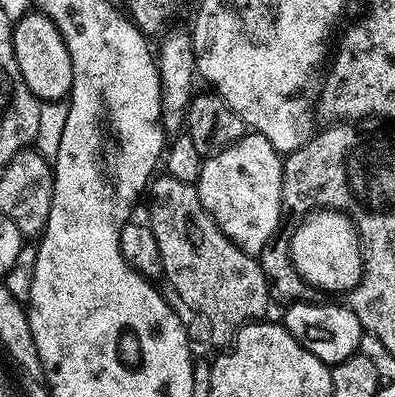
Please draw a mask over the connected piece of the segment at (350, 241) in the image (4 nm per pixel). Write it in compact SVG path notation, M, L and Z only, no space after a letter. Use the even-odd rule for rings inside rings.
M319 208L302 219L298 226L292 231L288 254L304 283L341 294L352 290L363 275L363 256L358 231L346 213Z

